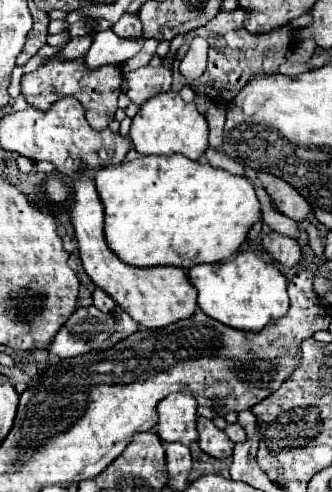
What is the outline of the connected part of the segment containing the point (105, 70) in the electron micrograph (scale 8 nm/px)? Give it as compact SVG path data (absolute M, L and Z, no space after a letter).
M53 55L45 65L37 67L33 73L23 75L21 81L21 93L29 101L29 105L37 109L49 109L53 101L57 101L63 95L71 95L79 99L85 107L87 121L93 129L105 129L107 123L115 117L117 111L117 97L121 93L121 81L123 73L119 67L113 65L103 65L99 69L89 69L85 65L85 59L59 59Z

